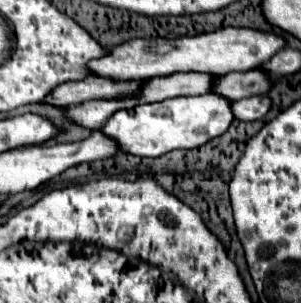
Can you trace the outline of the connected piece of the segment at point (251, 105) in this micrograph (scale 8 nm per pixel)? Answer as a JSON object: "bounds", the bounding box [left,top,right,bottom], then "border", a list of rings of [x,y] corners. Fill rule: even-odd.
{"bounds":[231,96,271,122],"border":[[[249,96],[245,100],[231,102],[231,112],[235,120],[241,120],[241,122],[259,120],[267,114],[269,108],[271,108],[271,100],[267,96]]]}

